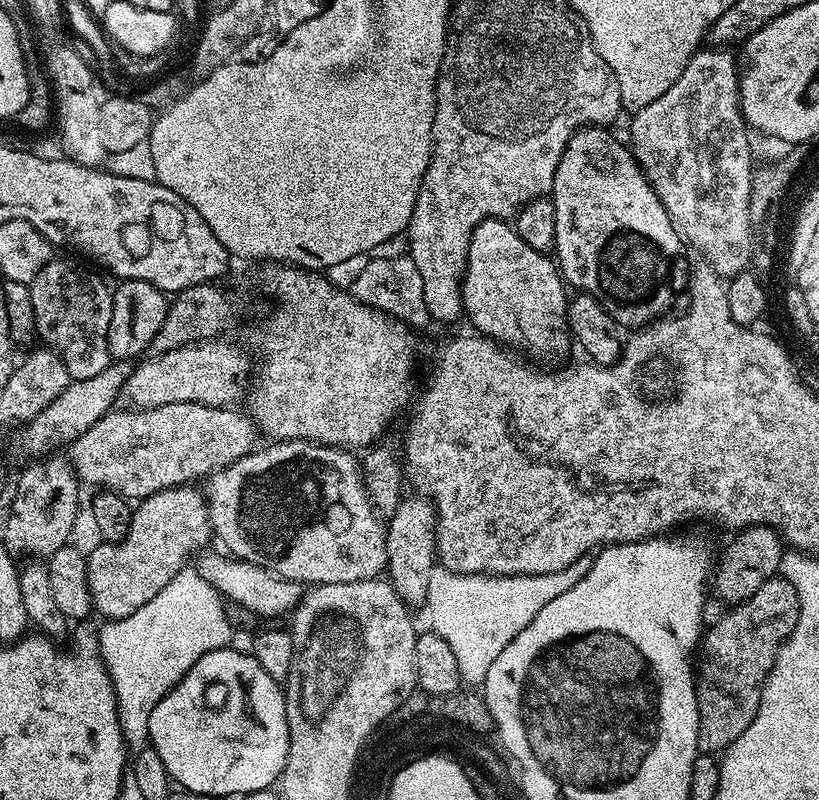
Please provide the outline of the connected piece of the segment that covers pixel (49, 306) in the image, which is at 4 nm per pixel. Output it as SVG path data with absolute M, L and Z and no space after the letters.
M53 258L38 272L29 288L31 302L34 303L37 335L47 347L62 357L72 379L85 381L108 368L112 363L107 334L110 315L113 313L113 300L111 289L107 288L103 280L76 262Z

